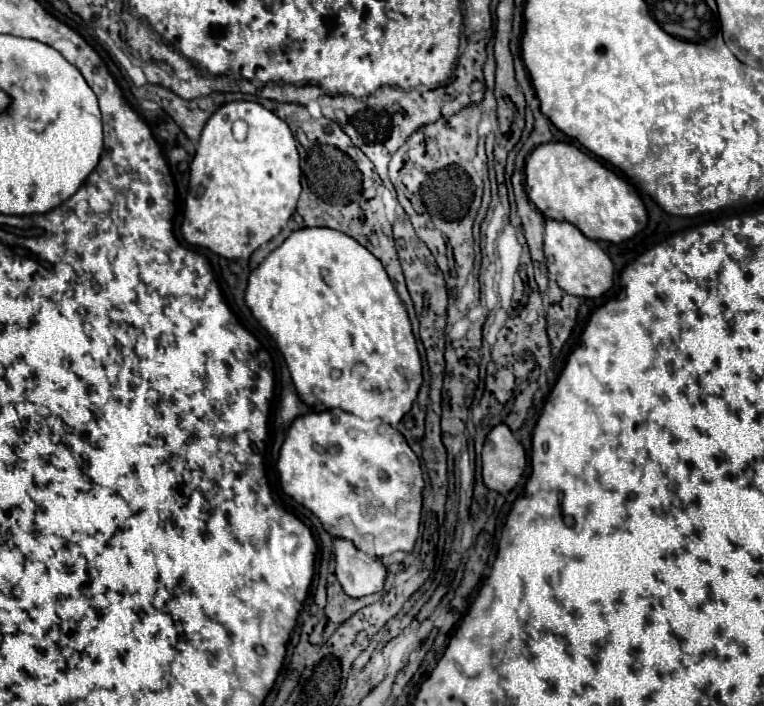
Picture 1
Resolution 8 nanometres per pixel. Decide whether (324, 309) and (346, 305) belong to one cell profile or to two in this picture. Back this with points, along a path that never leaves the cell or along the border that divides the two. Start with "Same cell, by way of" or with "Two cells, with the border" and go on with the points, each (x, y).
Same cell, by way of (331, 312)

